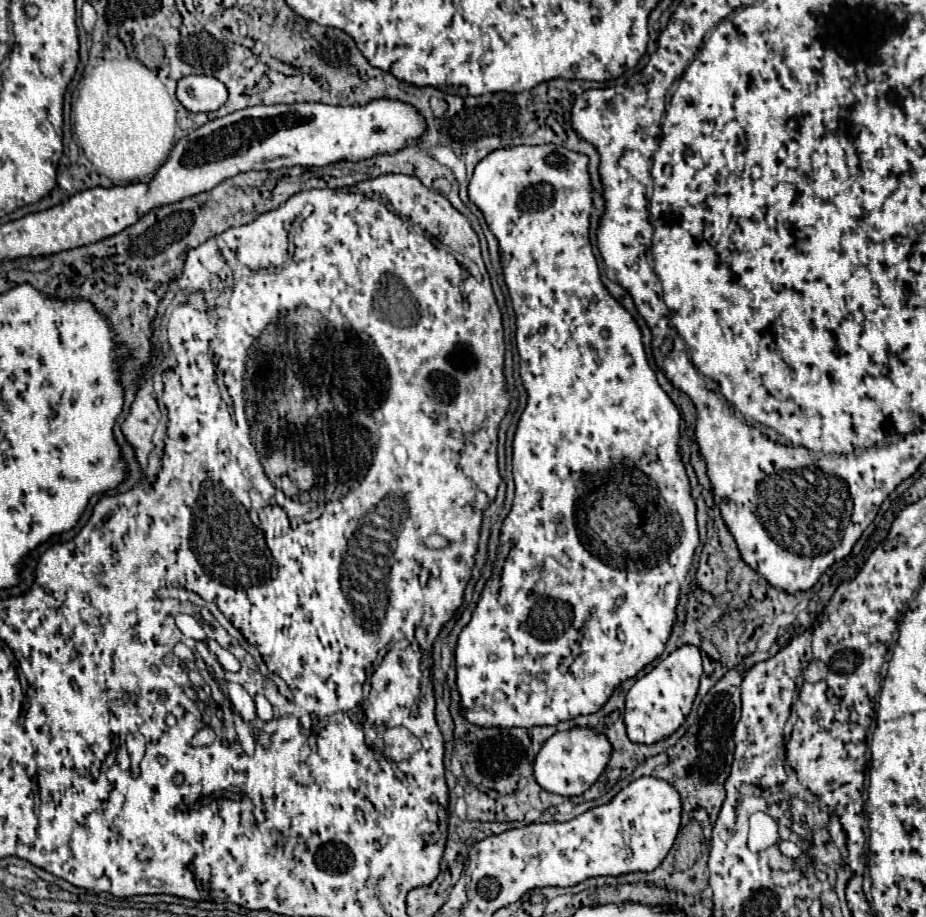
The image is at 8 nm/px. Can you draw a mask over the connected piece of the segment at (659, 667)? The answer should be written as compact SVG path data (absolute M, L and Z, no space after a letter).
M683 645L669 653L663 661L659 661L653 671L641 679L629 689L627 701L625 701L625 727L627 737L633 743L657 743L669 735L673 735L685 717L691 711L693 699L699 689L699 677L703 673L701 667L701 653L695 645Z

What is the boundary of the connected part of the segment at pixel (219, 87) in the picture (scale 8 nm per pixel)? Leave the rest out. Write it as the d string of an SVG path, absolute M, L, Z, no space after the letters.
M189 75L177 85L177 99L191 113L217 111L227 97L227 87L219 79L207 75Z

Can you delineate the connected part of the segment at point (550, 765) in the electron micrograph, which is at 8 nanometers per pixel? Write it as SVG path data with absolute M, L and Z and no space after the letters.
M575 727L571 731L555 733L551 739L543 743L535 761L533 761L533 775L541 789L549 793L557 793L563 797L575 797L585 793L597 777L603 773L607 761L611 757L611 745L607 737L599 737L591 733L591 729Z

